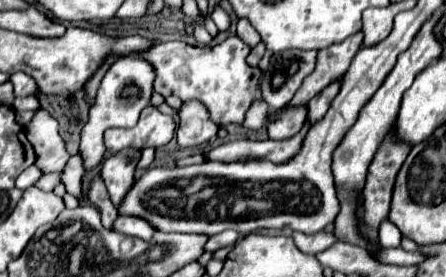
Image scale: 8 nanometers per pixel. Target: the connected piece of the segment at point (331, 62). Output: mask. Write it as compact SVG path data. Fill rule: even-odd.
M359 31L353 37L345 39L343 43L321 49L315 71L309 75L309 79L303 81L301 89L289 101L285 111L293 109L293 107L305 107L309 103L309 99L313 99L313 95L321 93L329 83L341 79L345 75L345 71L349 69L349 63L353 61L355 53L361 49L361 45L363 45L363 35Z

